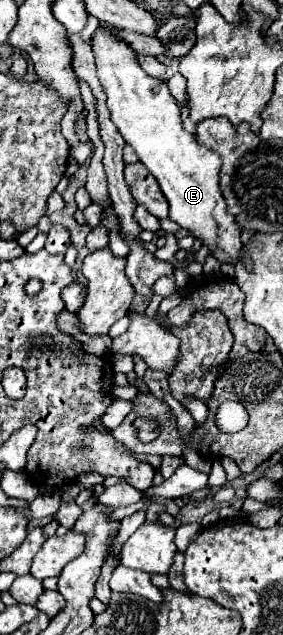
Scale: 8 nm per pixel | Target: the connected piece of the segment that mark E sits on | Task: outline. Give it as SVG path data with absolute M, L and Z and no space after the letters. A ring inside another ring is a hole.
M97 29L93 39L91 39L93 51L95 51L95 61L97 61L97 75L101 85L105 87L107 93L107 107L111 111L111 121L117 125L119 133L123 135L125 143L131 145L139 157L139 161L151 171L151 175L157 179L163 195L169 201L169 219L175 221L179 227L185 227L189 231L189 235L195 237L195 233L203 233L203 243L209 247L209 253L221 261L221 263L237 263L241 257L241 227L237 225L235 217L229 215L225 209L225 201L223 195L219 191L219 169L221 169L221 161L219 155L205 147L199 145L197 137L191 135L189 131L183 129L181 125L181 111L175 103L175 99L169 93L169 87L155 79L149 77L141 65L137 65L137 59L133 51L127 49L125 43L117 41L109 31L105 29Z

